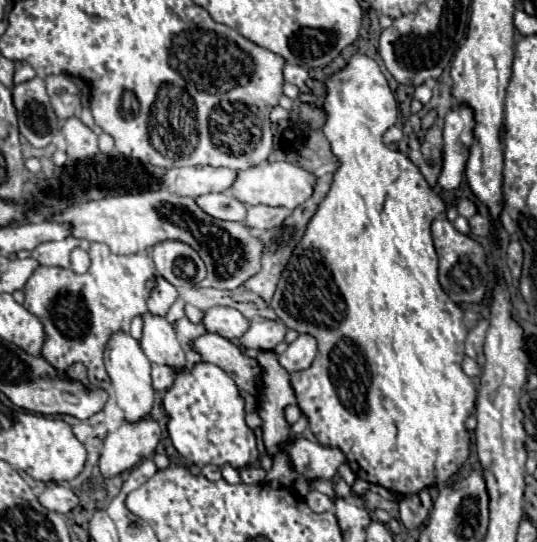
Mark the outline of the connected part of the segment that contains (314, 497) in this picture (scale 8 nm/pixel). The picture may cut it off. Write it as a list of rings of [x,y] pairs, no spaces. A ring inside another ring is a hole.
[[[311,490],[311,492],[305,496],[305,502],[309,504],[309,508],[311,508],[313,512],[327,512],[327,510],[333,510],[333,508],[335,508],[333,502],[331,502],[331,498],[325,496],[325,494],[321,494],[321,492],[317,492],[317,490]]]

